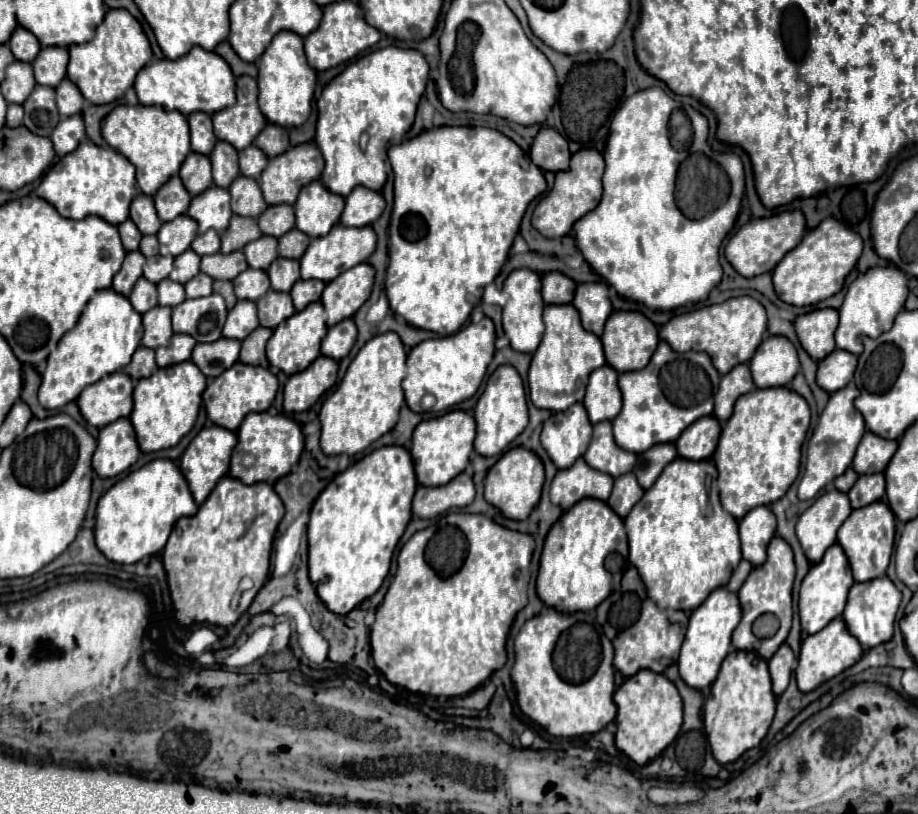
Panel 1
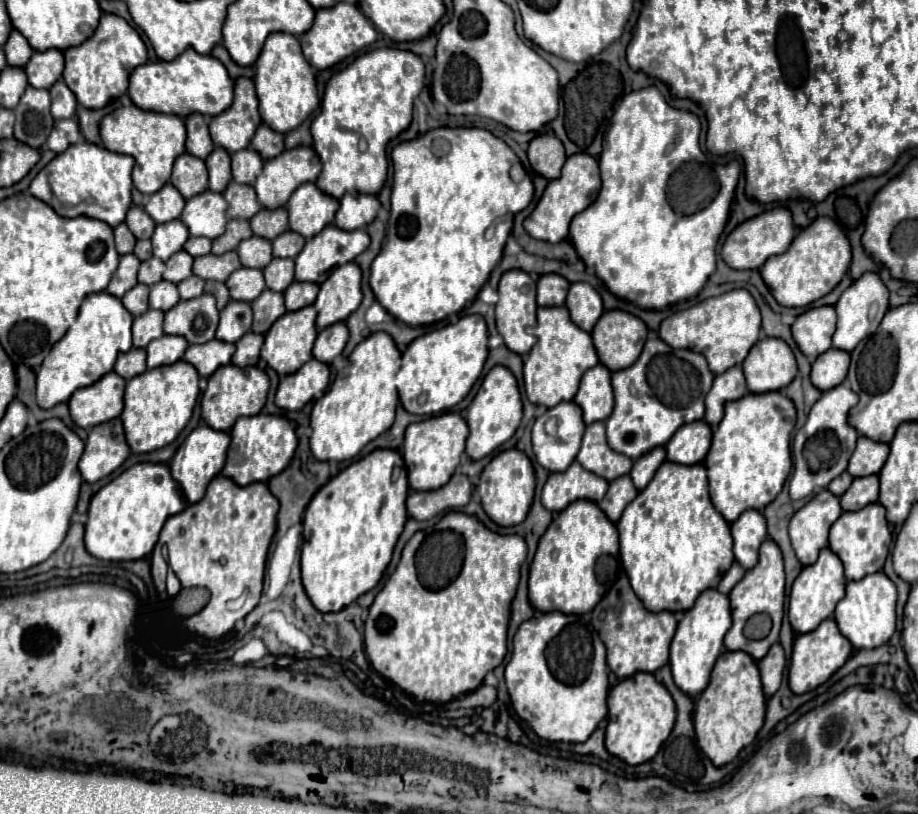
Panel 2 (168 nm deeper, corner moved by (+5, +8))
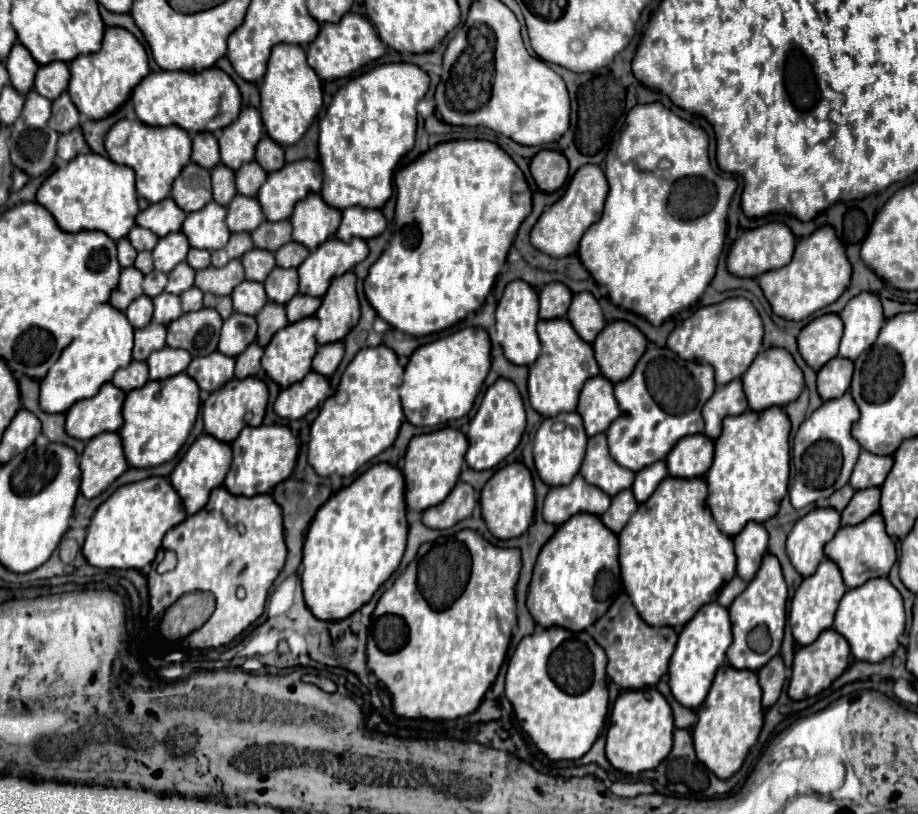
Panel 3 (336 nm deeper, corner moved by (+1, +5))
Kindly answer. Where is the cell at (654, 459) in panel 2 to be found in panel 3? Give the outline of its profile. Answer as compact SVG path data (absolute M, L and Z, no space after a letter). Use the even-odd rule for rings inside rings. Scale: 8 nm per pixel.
M664 460L636 472L636 478L634 478L634 484L632 484L632 492L634 492L636 500L638 502L648 500L648 496L652 496L652 492L660 484L660 480L664 480L666 476L668 476L668 468L666 468Z

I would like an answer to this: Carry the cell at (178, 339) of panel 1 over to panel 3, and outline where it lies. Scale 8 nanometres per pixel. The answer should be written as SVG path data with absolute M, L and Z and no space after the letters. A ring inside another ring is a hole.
M164 346L162 350L156 350L150 354L148 368L150 368L150 380L164 380L174 374L180 374L188 368L192 356L184 352L182 348L168 348Z

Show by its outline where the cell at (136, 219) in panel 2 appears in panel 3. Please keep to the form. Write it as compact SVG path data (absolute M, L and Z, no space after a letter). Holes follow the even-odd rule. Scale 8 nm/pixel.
M134 226L130 230L128 240L132 242L132 246L136 250L152 250L158 244L158 236L154 232L150 232L148 228L140 228L140 226Z

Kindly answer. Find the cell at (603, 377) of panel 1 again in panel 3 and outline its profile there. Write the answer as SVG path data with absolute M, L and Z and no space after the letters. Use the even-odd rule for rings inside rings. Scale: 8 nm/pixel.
M594 376L592 380L586 380L580 392L580 402L576 412L582 416L588 436L606 432L612 420L620 416L614 398L614 384L604 376Z

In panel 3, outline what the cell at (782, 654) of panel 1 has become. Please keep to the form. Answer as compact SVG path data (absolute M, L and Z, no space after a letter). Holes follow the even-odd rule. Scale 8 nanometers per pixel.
M774 656L764 668L760 668L758 678L762 686L762 704L764 708L770 708L778 700L786 682L786 668L782 656Z

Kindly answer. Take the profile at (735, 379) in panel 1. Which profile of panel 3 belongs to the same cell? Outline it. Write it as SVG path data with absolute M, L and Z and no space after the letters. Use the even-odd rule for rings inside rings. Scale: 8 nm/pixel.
M732 380L724 386L718 386L714 396L702 408L702 416L706 422L704 434L708 438L716 440L720 436L722 420L726 416L736 416L736 414L742 414L746 410L748 410L748 400L744 396L740 380Z

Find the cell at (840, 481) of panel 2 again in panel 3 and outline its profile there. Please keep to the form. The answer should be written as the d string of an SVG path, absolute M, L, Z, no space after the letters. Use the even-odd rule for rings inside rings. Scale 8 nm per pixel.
M846 484L844 488L836 490L836 492L834 492L834 494L828 498L828 502L830 502L830 506L832 506L832 508L836 508L838 512L842 512L842 510L846 508L846 504L850 502L852 494L854 494L854 488L852 488L850 484Z

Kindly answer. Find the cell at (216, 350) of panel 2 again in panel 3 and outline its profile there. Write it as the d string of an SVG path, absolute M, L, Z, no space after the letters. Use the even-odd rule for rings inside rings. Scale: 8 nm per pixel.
M212 352L208 356L194 358L186 370L202 390L212 392L234 378L234 358L224 356L222 352Z

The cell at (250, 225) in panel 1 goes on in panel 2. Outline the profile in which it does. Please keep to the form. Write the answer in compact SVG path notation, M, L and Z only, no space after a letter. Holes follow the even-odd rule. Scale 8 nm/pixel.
M230 219L226 225L226 233L222 237L218 237L216 241L212 241L212 253L214 255L222 255L228 251L234 251L240 241L252 237L252 229L250 223L244 219Z

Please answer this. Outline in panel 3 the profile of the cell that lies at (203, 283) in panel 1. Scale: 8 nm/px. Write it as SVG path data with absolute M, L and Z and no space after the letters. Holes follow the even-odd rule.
M192 286L188 292L182 292L180 300L182 300L182 310L184 312L192 312L192 310L202 308L202 292L196 286Z

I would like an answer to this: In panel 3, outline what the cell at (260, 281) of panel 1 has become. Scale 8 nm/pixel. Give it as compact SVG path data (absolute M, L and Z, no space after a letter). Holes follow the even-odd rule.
M252 280L240 282L232 290L230 296L232 296L232 302L234 302L234 310L242 312L242 314L250 314L250 316L260 312L260 308L268 302L268 296L264 292L264 284L252 282Z

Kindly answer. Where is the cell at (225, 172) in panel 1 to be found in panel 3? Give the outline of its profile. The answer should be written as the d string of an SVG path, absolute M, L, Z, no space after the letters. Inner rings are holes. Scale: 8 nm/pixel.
M216 164L216 168L212 168L212 188L214 188L214 200L226 206L236 194L234 170L230 170L224 164Z

